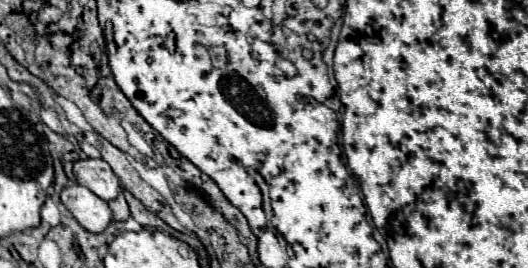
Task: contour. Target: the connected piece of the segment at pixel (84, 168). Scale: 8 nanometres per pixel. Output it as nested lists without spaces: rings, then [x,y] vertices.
[[[76,160],[74,162],[74,176],[78,184],[92,190],[102,200],[114,200],[120,190],[120,180],[112,172],[112,168],[104,160]]]

